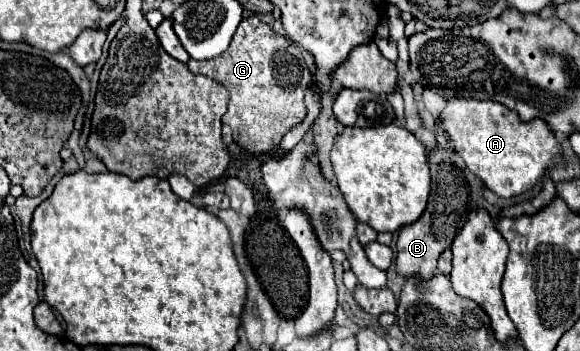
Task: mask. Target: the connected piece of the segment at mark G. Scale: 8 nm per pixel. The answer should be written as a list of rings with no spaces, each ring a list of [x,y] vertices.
[[[257,17],[243,19],[235,31],[229,49],[215,61],[193,61],[187,67],[193,73],[205,75],[221,83],[229,91],[227,113],[223,125],[233,129],[235,143],[249,153],[263,153],[283,141],[283,135],[301,123],[307,115],[305,89],[309,69],[299,47],[283,35],[277,35],[267,23]]]

